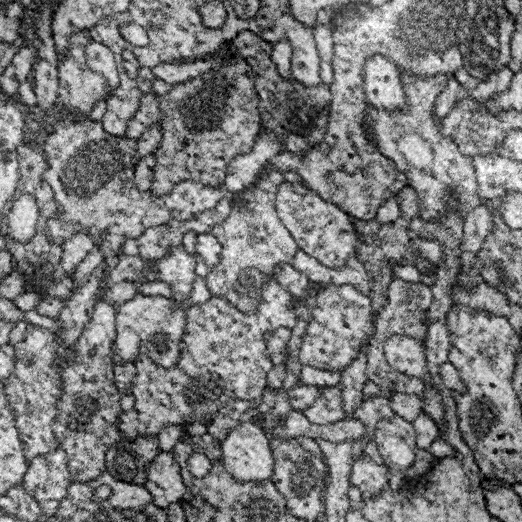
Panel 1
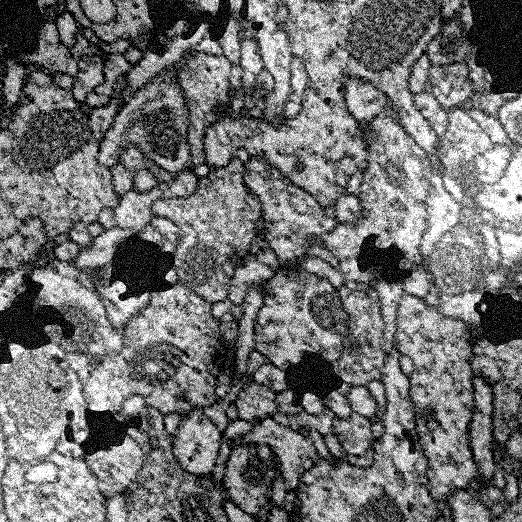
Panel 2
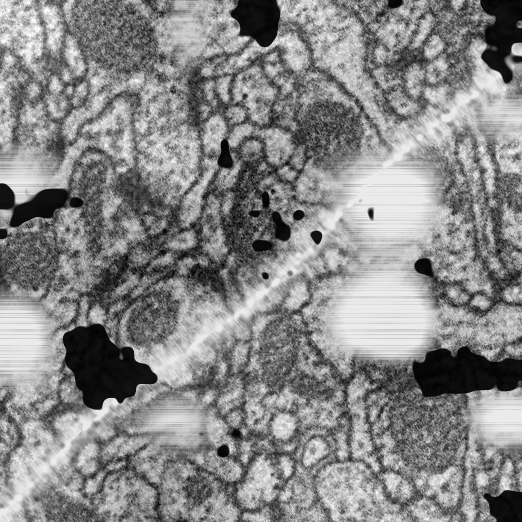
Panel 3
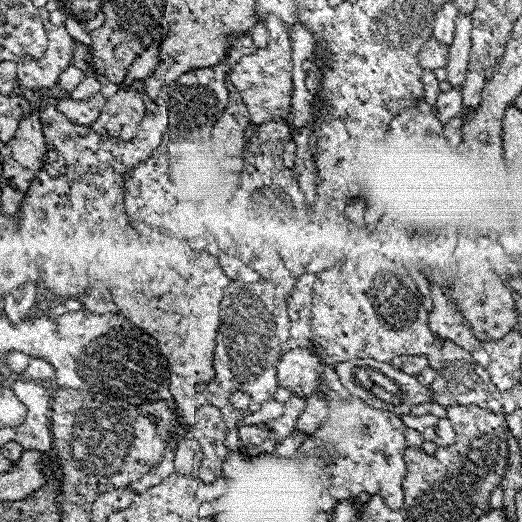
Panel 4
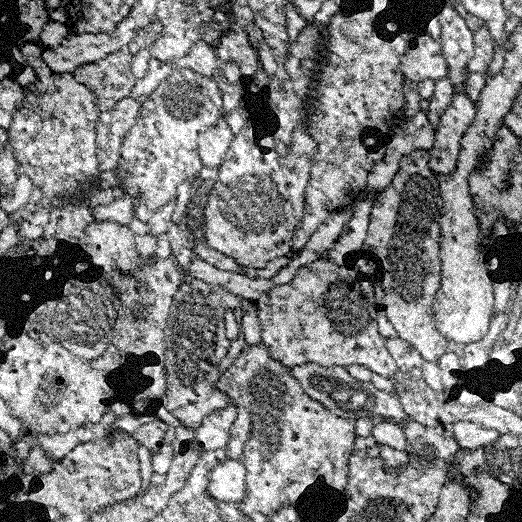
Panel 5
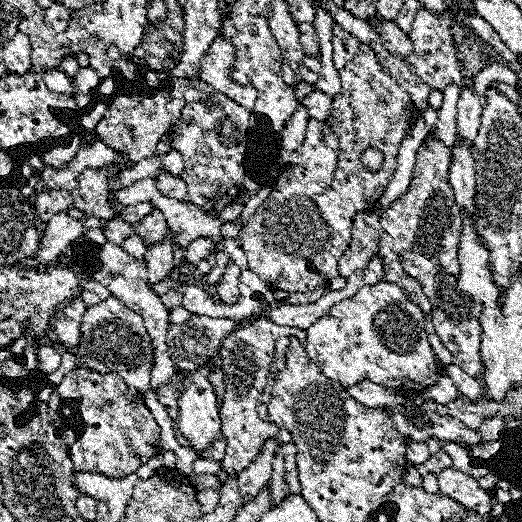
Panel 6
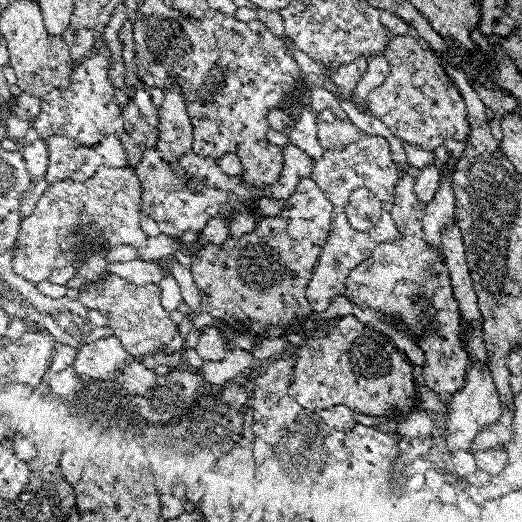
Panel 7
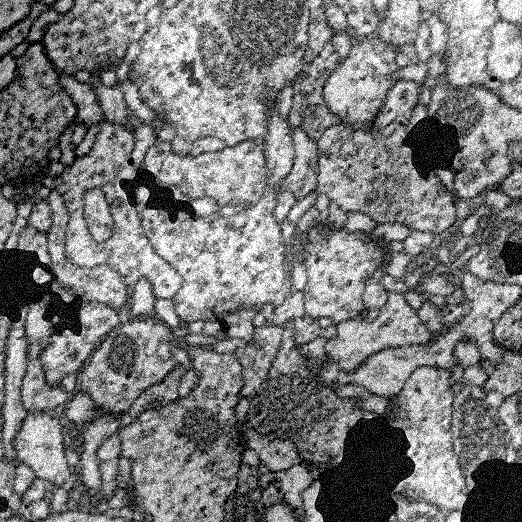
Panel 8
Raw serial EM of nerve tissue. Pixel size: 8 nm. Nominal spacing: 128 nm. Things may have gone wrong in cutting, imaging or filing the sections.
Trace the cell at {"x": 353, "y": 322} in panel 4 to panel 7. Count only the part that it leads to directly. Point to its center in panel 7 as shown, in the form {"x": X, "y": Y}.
{"x": 344, "y": 364}

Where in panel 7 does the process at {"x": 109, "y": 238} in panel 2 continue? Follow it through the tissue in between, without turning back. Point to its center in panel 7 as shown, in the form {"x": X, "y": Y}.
{"x": 258, "y": 283}

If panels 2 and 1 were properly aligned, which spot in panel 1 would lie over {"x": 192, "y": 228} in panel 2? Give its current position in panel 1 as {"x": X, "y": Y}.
{"x": 234, "y": 247}

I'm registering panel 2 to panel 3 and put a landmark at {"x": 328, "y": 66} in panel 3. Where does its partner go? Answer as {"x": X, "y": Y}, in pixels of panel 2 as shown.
{"x": 169, "y": 54}

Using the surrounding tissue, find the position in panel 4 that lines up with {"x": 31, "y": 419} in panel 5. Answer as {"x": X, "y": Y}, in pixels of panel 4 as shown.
{"x": 86, "y": 470}

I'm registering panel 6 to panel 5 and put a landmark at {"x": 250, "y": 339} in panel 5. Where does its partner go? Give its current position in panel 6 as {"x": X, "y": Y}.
{"x": 301, "y": 367}

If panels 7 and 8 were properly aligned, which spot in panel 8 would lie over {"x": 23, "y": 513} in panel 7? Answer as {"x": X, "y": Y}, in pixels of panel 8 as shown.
{"x": 508, "y": 444}

